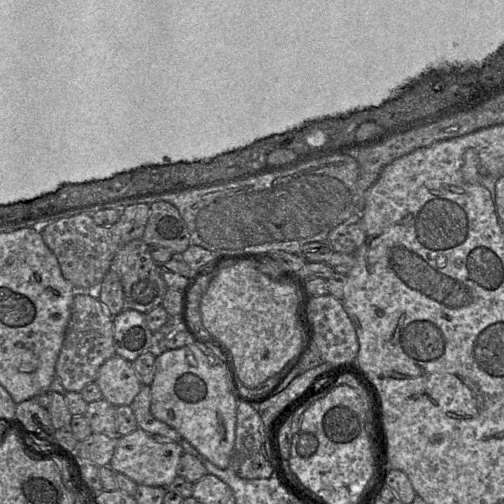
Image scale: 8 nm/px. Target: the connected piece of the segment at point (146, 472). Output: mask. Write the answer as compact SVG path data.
M137 428L118 438L109 466L115 473L124 474L138 485L168 488L178 475L177 468L183 453L179 443Z

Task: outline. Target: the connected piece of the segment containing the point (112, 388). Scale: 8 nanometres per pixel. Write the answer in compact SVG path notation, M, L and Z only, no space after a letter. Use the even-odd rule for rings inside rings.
M118 355L104 362L98 370L95 383L103 399L115 407L130 406L143 385L133 362Z

